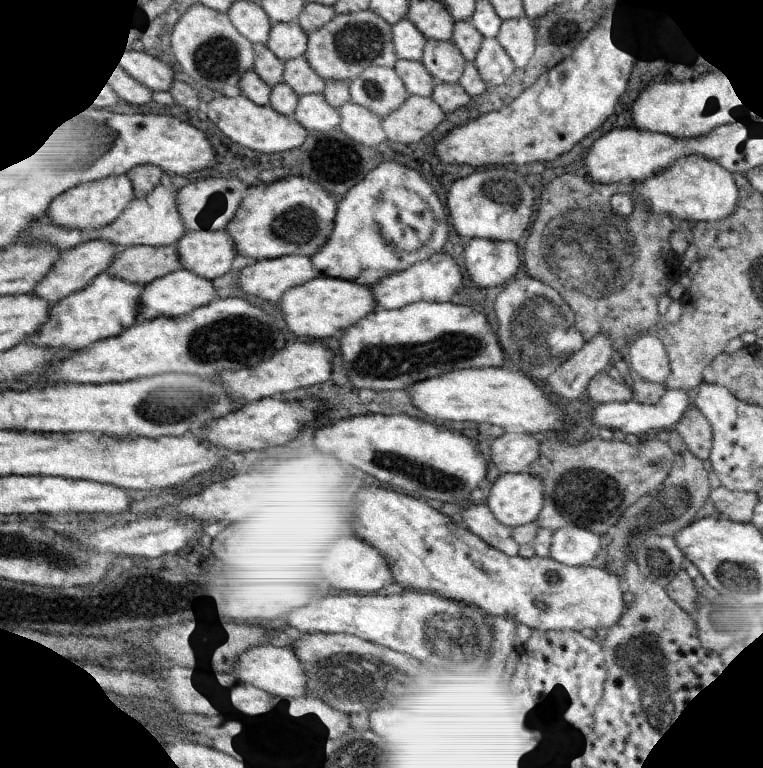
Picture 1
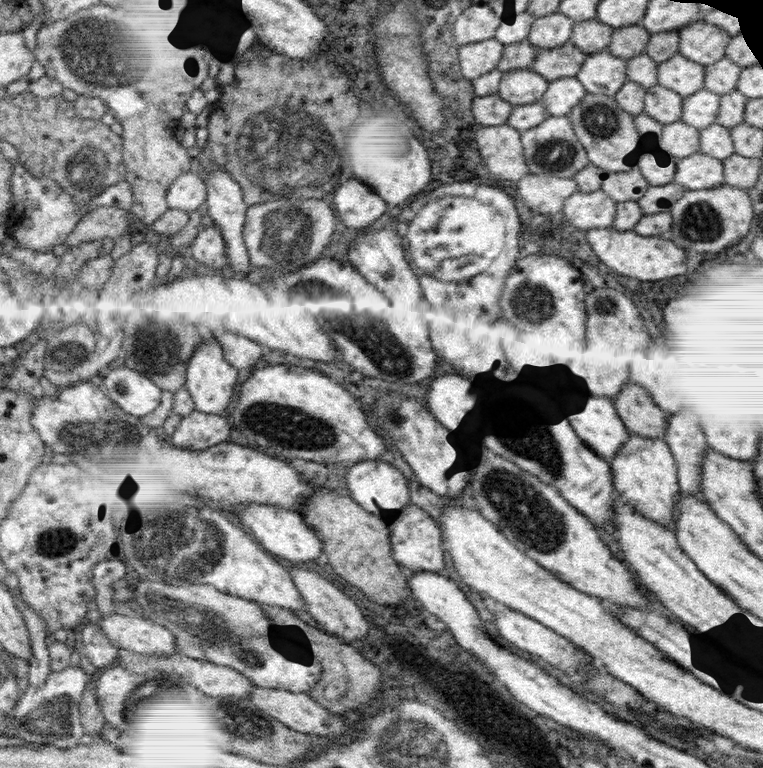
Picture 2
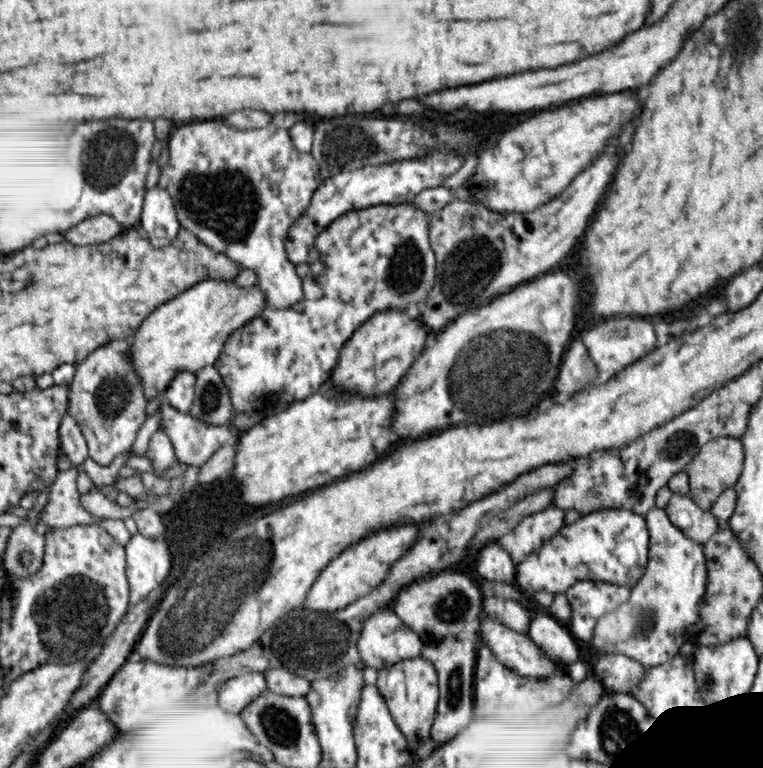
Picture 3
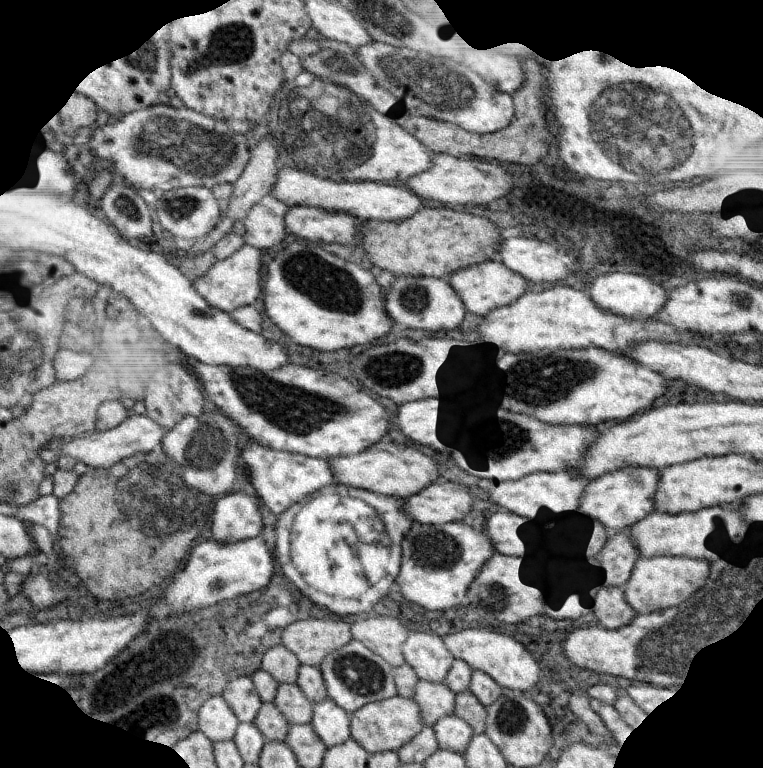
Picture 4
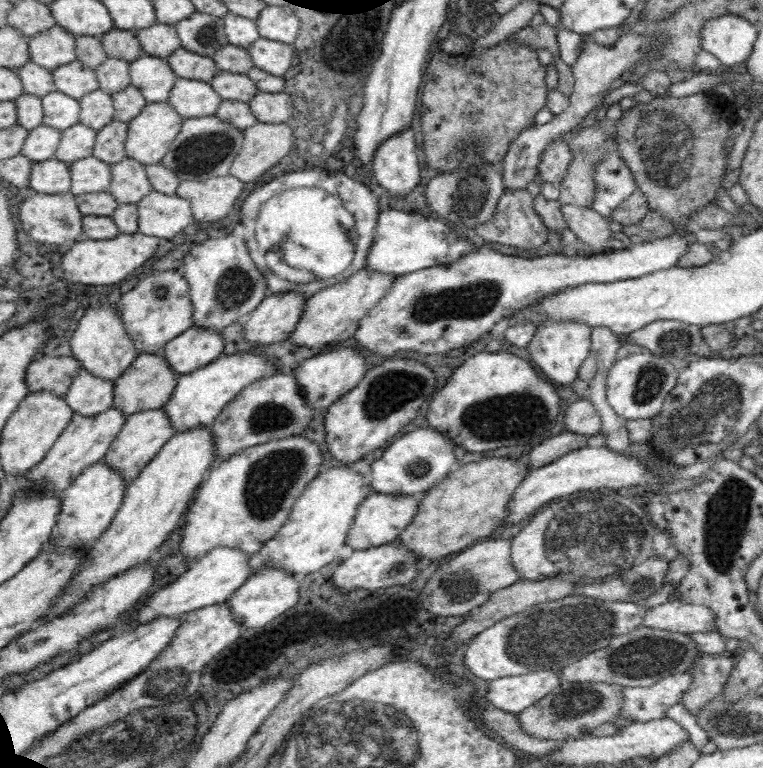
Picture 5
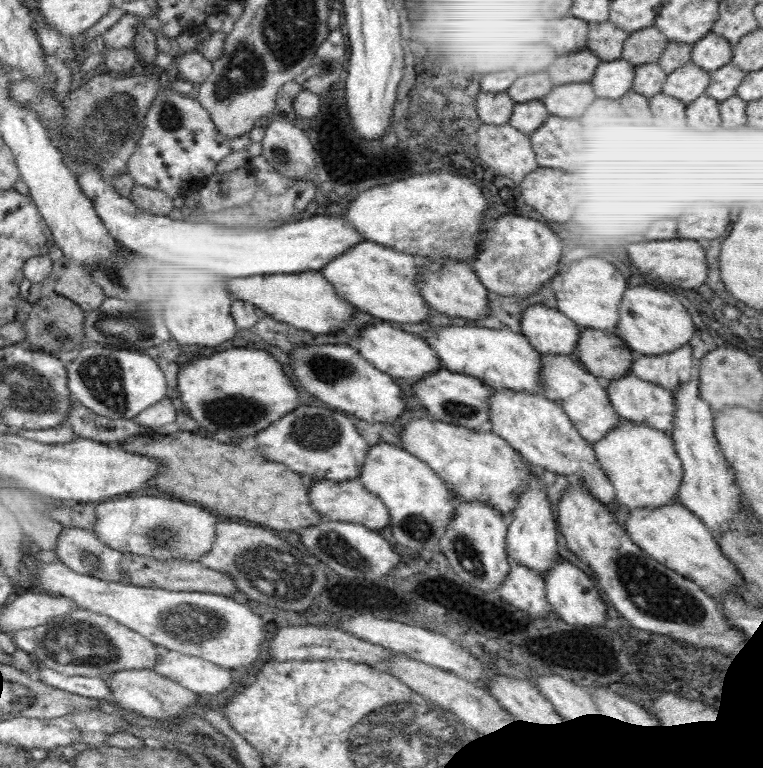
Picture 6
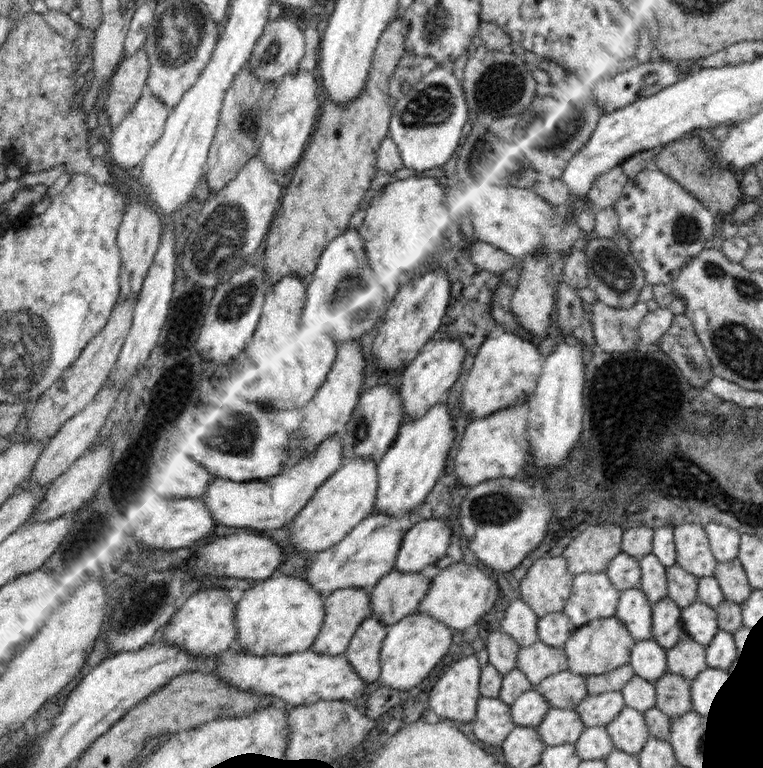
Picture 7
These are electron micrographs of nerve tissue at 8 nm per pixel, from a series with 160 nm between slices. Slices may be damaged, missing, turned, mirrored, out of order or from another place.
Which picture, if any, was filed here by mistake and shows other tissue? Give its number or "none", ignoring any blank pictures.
3

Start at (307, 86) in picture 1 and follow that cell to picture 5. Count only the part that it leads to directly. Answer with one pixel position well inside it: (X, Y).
(128, 183)

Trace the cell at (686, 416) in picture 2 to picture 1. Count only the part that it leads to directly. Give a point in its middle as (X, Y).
(75, 268)

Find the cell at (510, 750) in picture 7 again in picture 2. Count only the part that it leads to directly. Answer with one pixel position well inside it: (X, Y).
(698, 172)

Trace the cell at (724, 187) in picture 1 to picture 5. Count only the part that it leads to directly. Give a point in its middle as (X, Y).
(606, 6)

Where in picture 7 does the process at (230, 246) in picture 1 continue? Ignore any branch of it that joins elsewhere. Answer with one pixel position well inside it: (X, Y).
(427, 542)

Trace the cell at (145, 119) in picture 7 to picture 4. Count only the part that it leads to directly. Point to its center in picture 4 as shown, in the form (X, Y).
(505, 71)

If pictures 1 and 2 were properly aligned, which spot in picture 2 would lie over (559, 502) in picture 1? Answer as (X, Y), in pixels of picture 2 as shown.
(174, 371)

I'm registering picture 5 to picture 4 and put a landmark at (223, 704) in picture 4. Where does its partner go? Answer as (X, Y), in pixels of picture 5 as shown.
(285, 40)

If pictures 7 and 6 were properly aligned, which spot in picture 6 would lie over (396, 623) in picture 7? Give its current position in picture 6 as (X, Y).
(620, 333)

